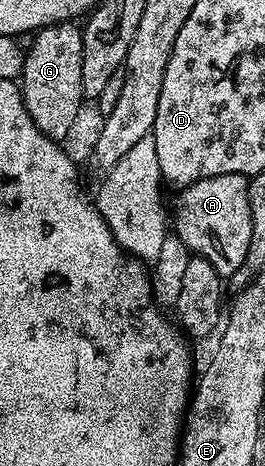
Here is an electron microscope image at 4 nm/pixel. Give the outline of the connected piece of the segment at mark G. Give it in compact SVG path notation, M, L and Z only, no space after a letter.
M72 22L42 27L25 51L20 75L22 102L42 134L60 142L67 136L78 108L83 104L83 40L81 29Z

